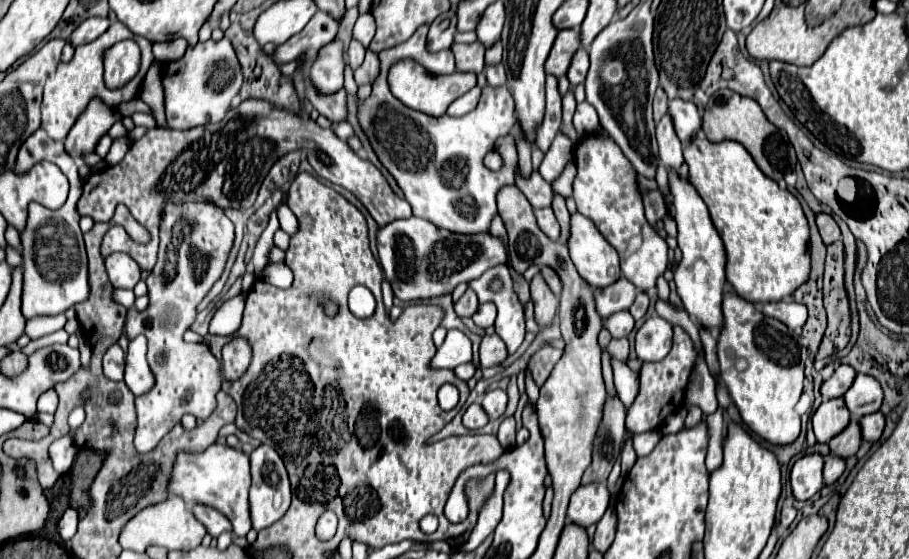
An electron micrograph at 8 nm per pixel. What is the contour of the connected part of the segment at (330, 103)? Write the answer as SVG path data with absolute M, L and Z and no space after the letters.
M305 77L305 97L311 101L311 105L325 115L329 121L345 121L347 109L345 109L345 89L333 93L333 95L323 95L315 89L315 85Z

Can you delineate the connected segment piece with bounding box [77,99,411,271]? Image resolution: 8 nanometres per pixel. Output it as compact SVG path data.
M245 99L235 109L229 109L223 121L213 125L193 127L189 131L171 131L163 127L147 129L141 139L131 143L121 163L107 167L101 173L93 173L85 181L77 211L93 217L93 221L109 221L115 205L125 203L131 215L149 229L151 241L139 245L131 241L123 229L111 229L103 237L101 255L127 253L141 271L151 271L157 261L159 217L165 203L211 201L221 209L249 209L273 163L295 149L305 153L319 177L351 191L379 227L395 219L411 217L409 203L391 191L377 167L359 159L331 129L321 129L311 117L273 107L273 103L265 99Z

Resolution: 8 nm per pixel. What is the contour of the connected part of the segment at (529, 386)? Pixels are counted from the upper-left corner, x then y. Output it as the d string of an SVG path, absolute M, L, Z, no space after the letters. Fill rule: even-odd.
M528 369L525 370L525 384L528 399L532 405L536 406L537 400L539 398L540 388L537 387L536 383L533 381L531 373L529 372Z

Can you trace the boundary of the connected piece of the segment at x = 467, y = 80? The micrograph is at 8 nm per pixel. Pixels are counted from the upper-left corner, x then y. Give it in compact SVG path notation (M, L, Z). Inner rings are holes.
M407 59L407 81L401 79L401 103L421 113L441 117L447 107L471 87L475 87L477 77L473 73L453 75L431 75L417 61Z

